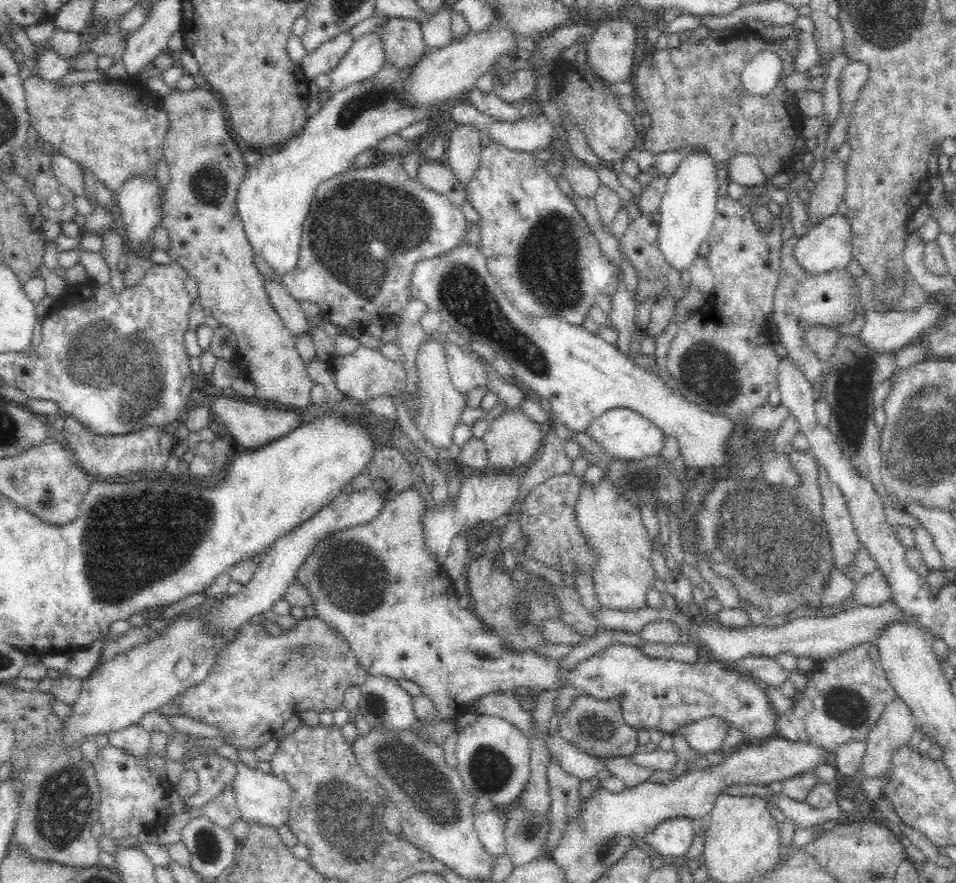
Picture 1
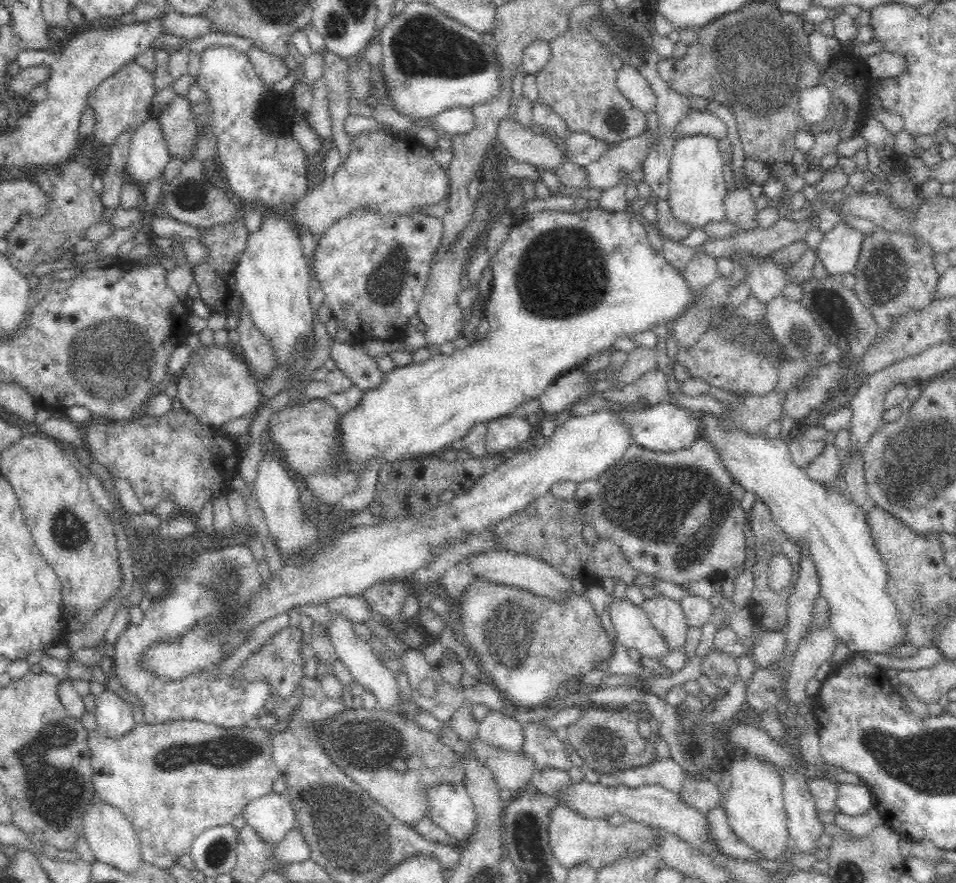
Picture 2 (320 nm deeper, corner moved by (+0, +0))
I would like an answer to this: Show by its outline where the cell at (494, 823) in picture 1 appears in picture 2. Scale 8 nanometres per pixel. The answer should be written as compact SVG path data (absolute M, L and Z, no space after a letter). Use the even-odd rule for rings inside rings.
M464 784L438 785L429 789L428 810L430 810L430 818L434 823L442 825L452 837L462 842L472 838L472 834L476 834L476 830L479 829L479 811L476 810L475 802L472 801Z

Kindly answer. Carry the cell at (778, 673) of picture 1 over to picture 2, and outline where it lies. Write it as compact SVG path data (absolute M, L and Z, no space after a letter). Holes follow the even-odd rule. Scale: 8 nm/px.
M709 650L701 663L701 672L714 686L727 691L739 680L737 662L737 657Z

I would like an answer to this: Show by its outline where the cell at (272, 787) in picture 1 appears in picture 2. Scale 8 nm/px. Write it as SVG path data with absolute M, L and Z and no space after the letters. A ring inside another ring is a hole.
M269 791L249 802L243 810L245 824L252 827L262 842L275 846L295 826L296 811L285 792Z

